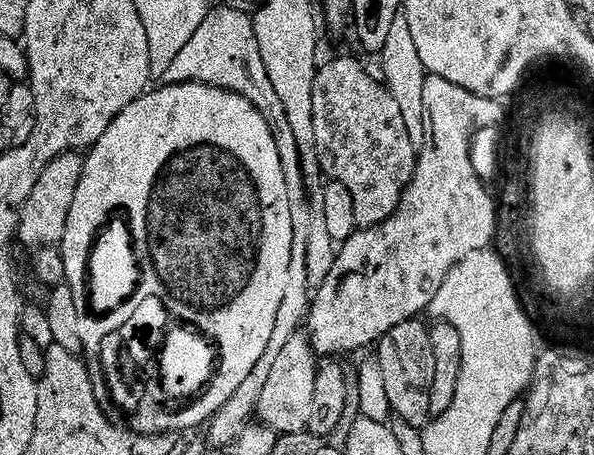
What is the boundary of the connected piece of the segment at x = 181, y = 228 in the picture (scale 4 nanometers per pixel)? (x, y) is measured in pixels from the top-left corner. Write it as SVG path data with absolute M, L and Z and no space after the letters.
M163 85L156 93L144 93L129 103L121 115L117 115L105 135L101 135L101 139L86 154L81 183L77 183L77 195L73 195L73 207L69 211L61 242L61 252L65 259L66 284L85 298L85 349L95 356L93 369L102 396L109 405L111 400L110 408L115 408L124 417L122 420L126 428L132 434L143 433L142 436L148 438L160 433L188 431L198 425L206 426L216 411L233 399L233 391L245 383L249 371L257 367L257 359L265 355L265 347L269 347L269 339L277 323L277 311L285 299L285 283L289 283L289 267L293 259L293 215L289 215L285 171L281 171L281 155L277 155L277 143L273 139L273 131L269 131L269 123L265 123L261 111L257 111L257 107L241 95L208 85Z

